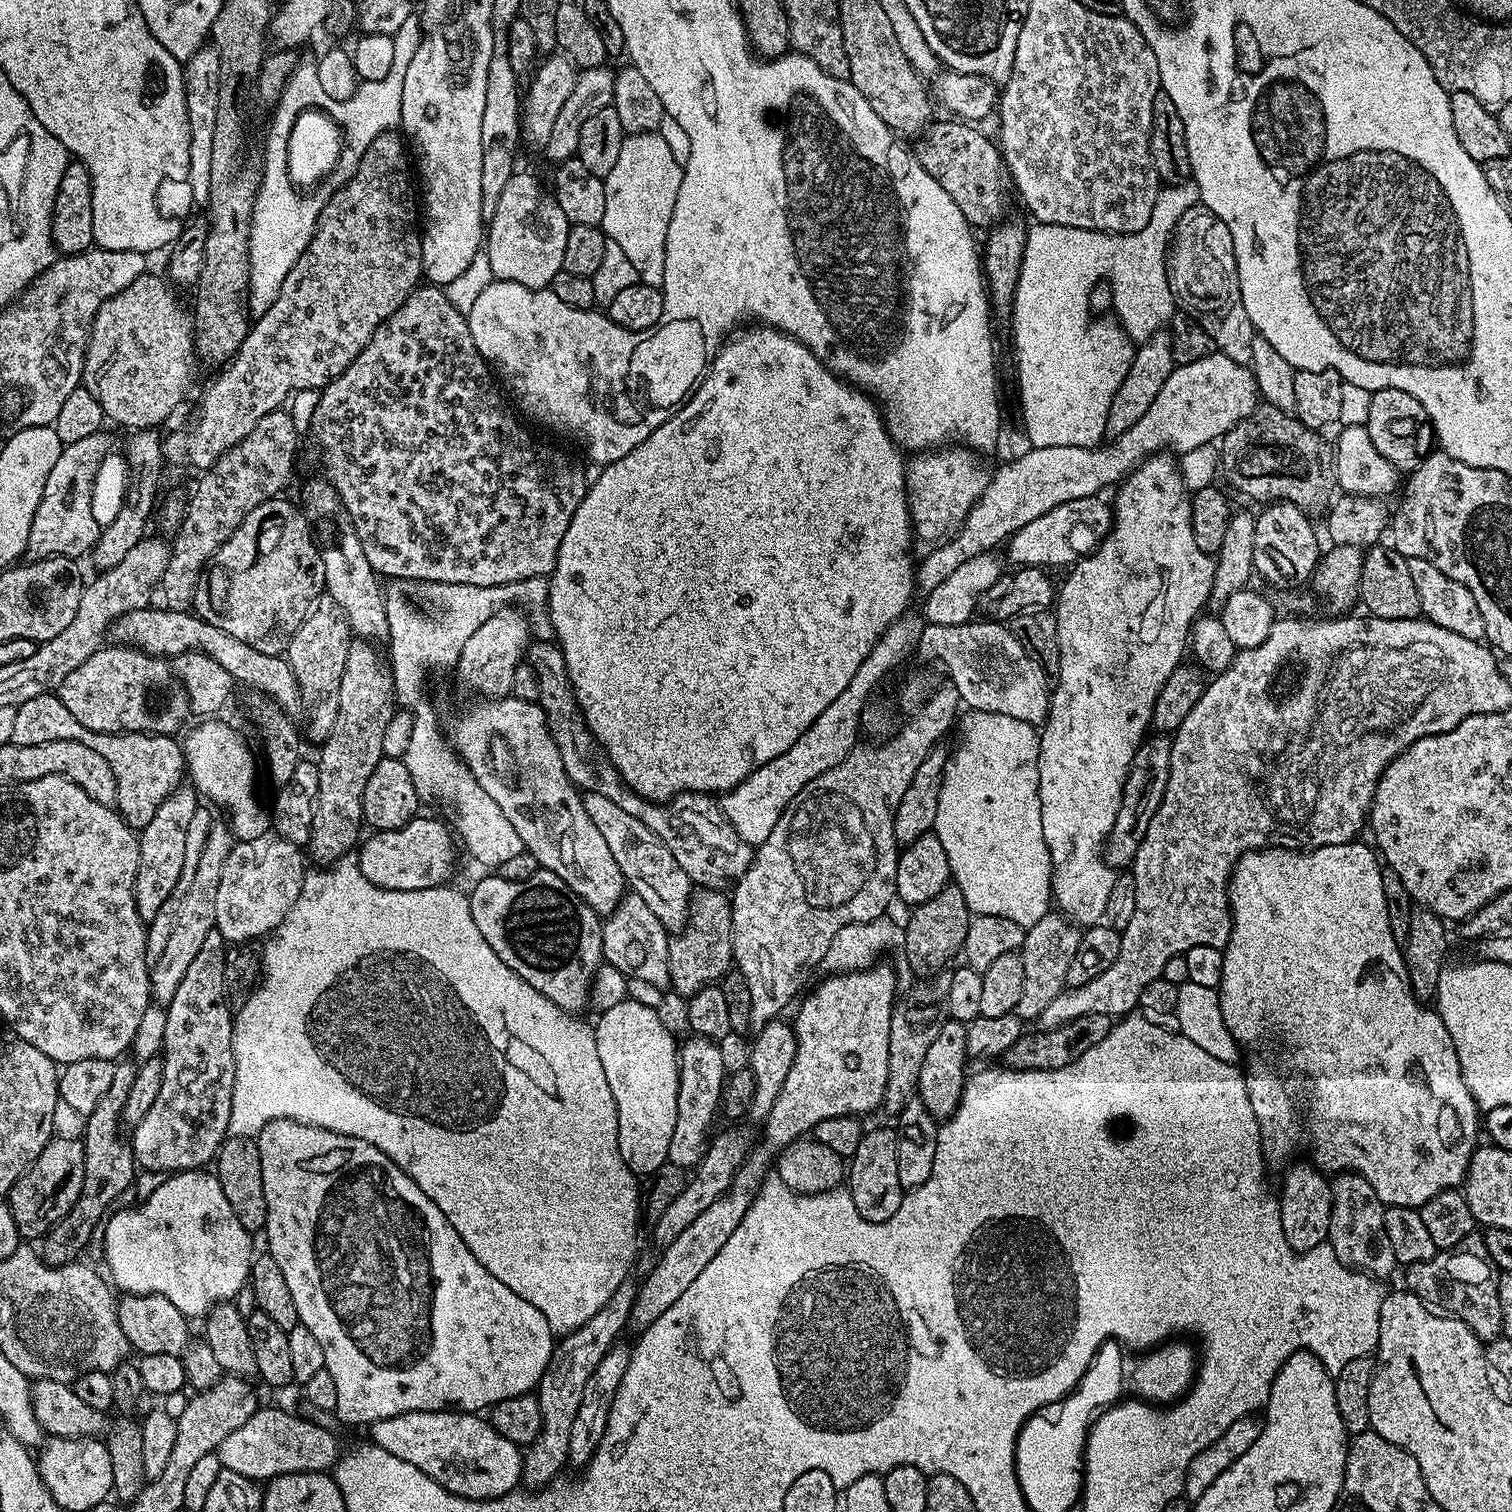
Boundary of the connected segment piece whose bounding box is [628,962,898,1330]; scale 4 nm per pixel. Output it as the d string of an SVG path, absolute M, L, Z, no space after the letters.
M876 962L863 971L841 972L828 974L824 981L809 994L799 1001L800 1009L796 1012L794 1027L796 1029L796 1049L794 1050L794 1062L790 1062L790 1074L786 1074L786 1082L782 1082L782 1090L778 1090L778 1098L770 1110L767 1120L763 1121L764 1144L760 1144L749 1151L747 1158L742 1162L734 1182L726 1191L712 1203L709 1208L702 1210L674 1242L663 1245L660 1257L656 1265L648 1272L644 1281L639 1281L636 1289L636 1301L630 1310L628 1324L637 1330L649 1328L678 1298L682 1298L683 1292L690 1287L690 1282L706 1270L706 1265L714 1259L714 1254L726 1246L730 1234L738 1228L738 1222L750 1210L752 1199L756 1197L756 1191L760 1189L760 1182L769 1175L774 1161L780 1151L787 1144L811 1133L824 1119L838 1118L839 1116L853 1116L860 1112L872 1112L881 1107L883 1091L886 1088L887 1062L889 1059L890 1020L896 996L896 972L888 964Z

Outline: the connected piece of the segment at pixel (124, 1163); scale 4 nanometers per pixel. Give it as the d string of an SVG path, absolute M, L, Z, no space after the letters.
M121 1059L119 1063L116 1064L114 1078L110 1081L110 1090L106 1090L106 1095L100 1099L98 1106L94 1106L92 1113L86 1117L84 1134L82 1137L84 1141L84 1185L82 1186L82 1194L78 1198L78 1202L74 1202L72 1209L42 1238L42 1245L44 1244L44 1248L42 1247L42 1259L44 1259L47 1264L53 1266L67 1266L73 1263L73 1261L79 1257L76 1255L91 1242L92 1235L94 1235L95 1232L97 1235L102 1221L109 1215L110 1209L113 1207L111 1204L114 1203L127 1188L131 1189L133 1187L134 1181L138 1175L138 1165L136 1163L136 1156L132 1153L131 1143L129 1143L125 1137L124 1140L120 1137L120 1128L122 1129L126 1094L130 1094L130 1086L134 1083L135 1073L136 1064L133 1063L131 1059Z

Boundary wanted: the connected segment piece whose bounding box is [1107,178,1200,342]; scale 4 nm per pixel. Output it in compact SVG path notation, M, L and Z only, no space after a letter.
M1191 178L1180 184L1161 187L1150 214L1150 222L1146 222L1142 230L1128 233L1132 240L1116 240L1116 268L1112 268L1107 285L1110 301L1116 307L1115 319L1119 320L1128 339L1133 342L1150 339L1172 319L1174 301L1170 282L1166 278L1168 245L1172 243L1172 231L1178 218L1199 203L1200 191L1196 181Z

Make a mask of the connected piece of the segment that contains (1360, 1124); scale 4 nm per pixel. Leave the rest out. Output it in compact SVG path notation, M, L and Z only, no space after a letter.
M1360 843L1322 846L1311 850L1262 848L1246 852L1236 861L1228 877L1232 933L1228 945L1222 950L1222 982L1218 989L1222 1022L1237 1045L1264 1044L1267 1040L1273 1040L1284 1047L1276 1048L1265 1056L1254 1057L1252 1065L1246 1068L1244 1078L1250 1106L1254 1106L1254 1118L1258 1118L1260 1146L1269 1165L1282 1163L1299 1146L1300 1127L1305 1124L1308 1136L1316 1147L1315 1167L1328 1174L1337 1170L1355 1172L1374 1186L1374 1194L1378 1194L1387 1207L1418 1210L1435 1196L1443 1196L1463 1185L1468 1174L1468 1163L1478 1147L1476 1135L1482 1132L1482 1112L1477 1108L1470 1090L1466 1090L1466 1082L1458 1066L1458 1054L1454 1050L1450 1030L1446 1030L1446 1022L1442 1022L1435 1007L1417 1000L1412 994L1412 981L1408 978L1402 946L1394 938L1390 930L1390 914L1386 914L1381 865L1372 864L1373 849Z

